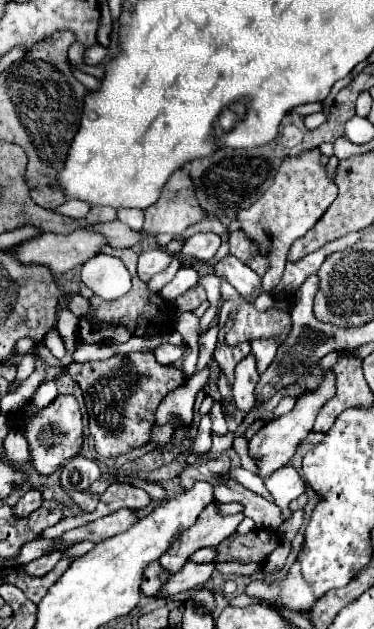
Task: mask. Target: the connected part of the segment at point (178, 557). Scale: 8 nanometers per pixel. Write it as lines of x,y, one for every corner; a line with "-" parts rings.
212,503
206,507
206,511
200,515
198,523
190,527
190,531
184,531
168,549
166,555
162,555
160,563
164,569
176,573
186,559
204,547
216,547
220,541
236,533
238,525
242,523
244,513
234,513
234,515
222,515
218,509
218,503

